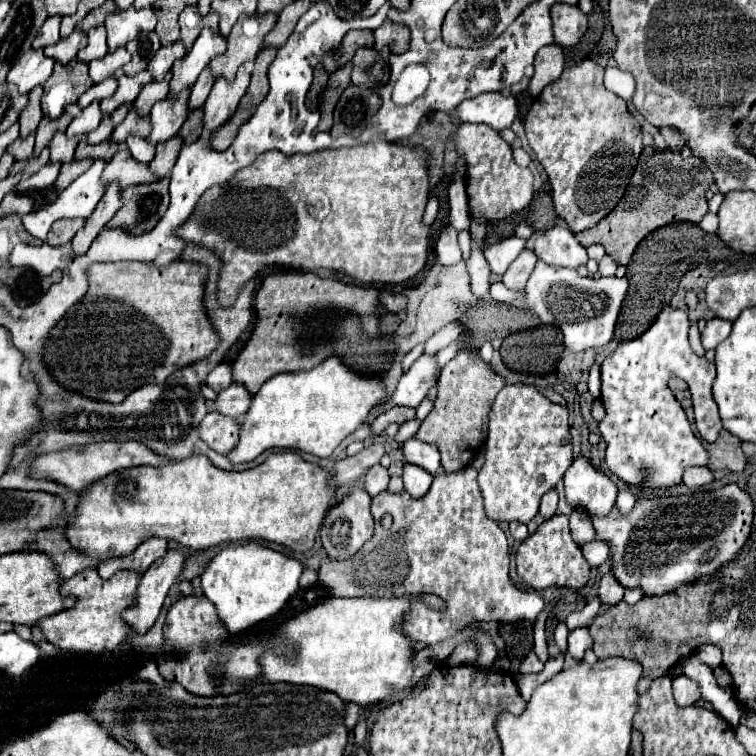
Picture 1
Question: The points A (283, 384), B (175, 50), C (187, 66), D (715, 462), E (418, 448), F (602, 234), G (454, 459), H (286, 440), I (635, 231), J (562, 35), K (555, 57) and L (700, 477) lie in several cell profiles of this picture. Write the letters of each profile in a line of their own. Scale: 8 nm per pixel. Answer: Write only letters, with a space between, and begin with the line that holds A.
A H
B
C
D
E
F I
G
J
K
L

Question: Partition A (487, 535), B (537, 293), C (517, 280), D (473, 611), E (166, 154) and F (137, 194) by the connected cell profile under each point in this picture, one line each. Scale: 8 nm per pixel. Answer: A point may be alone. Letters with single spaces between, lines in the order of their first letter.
A D
B
C
E
F

